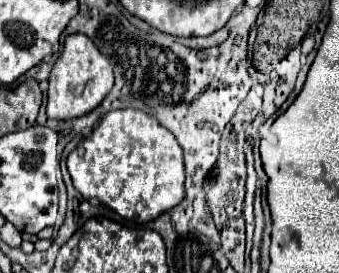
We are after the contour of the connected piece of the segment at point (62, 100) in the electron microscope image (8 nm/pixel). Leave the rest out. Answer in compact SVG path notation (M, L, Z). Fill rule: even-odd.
M71 34L65 38L65 48L55 62L49 76L49 100L47 116L57 120L77 118L101 104L101 100L113 88L113 66L111 62L95 48L93 40L85 34Z

